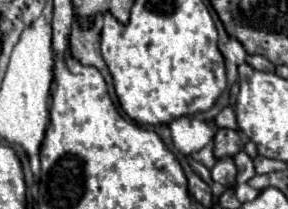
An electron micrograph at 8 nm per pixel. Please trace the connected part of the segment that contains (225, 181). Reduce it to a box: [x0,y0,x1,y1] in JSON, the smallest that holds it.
[212,158,236,186]

